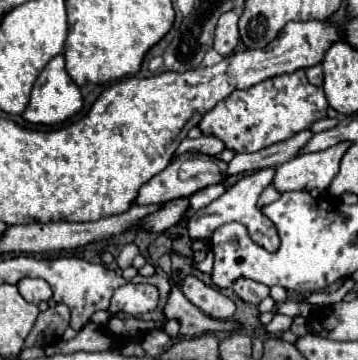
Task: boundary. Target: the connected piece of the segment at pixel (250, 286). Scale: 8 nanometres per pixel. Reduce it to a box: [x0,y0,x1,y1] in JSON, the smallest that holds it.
[233,277,269,303]

